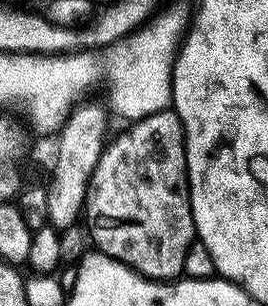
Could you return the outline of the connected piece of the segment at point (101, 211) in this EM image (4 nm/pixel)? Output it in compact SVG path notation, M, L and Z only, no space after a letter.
M174 111L148 113L139 117L132 129L127 129L115 142L103 150L101 159L94 162L87 182L85 202L86 232L95 240L98 252L117 259L142 277L168 282L183 271L185 255L196 240L191 214L191 188L187 186L187 152L183 142L183 124Z

